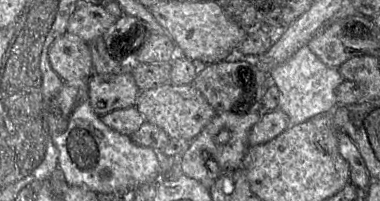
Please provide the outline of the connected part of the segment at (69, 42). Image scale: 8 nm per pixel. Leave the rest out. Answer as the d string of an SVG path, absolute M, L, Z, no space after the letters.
M68 32L53 41L48 49L48 58L52 69L65 83L88 80L93 74L87 43Z

